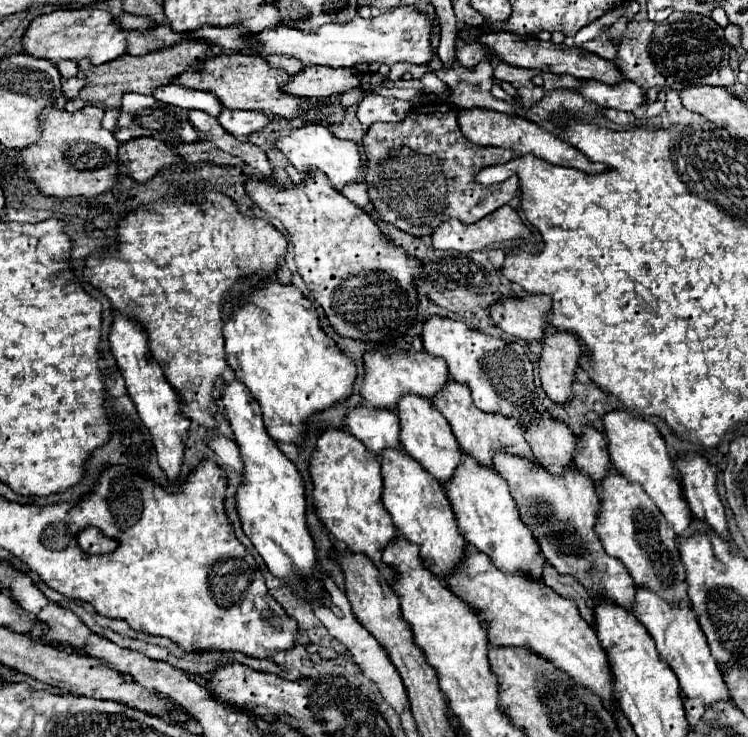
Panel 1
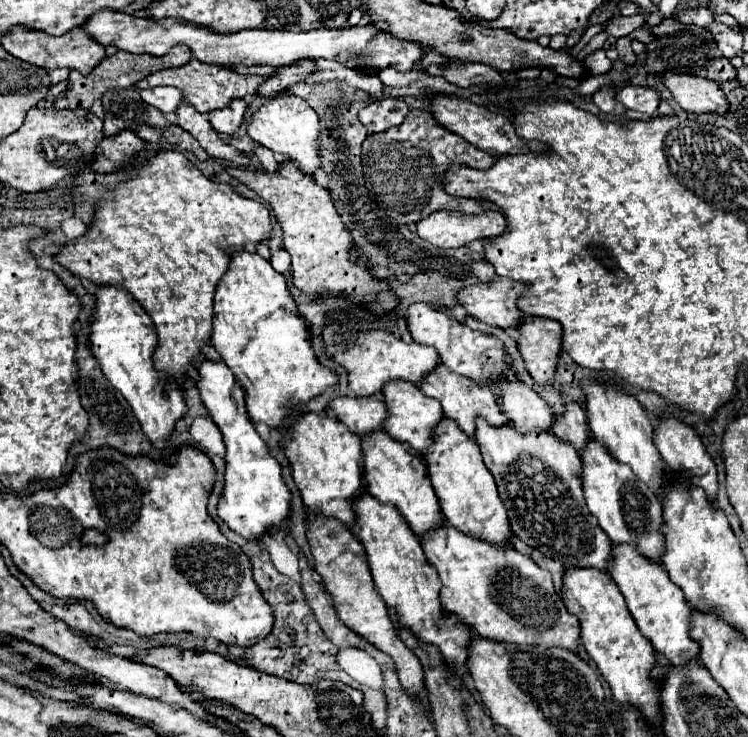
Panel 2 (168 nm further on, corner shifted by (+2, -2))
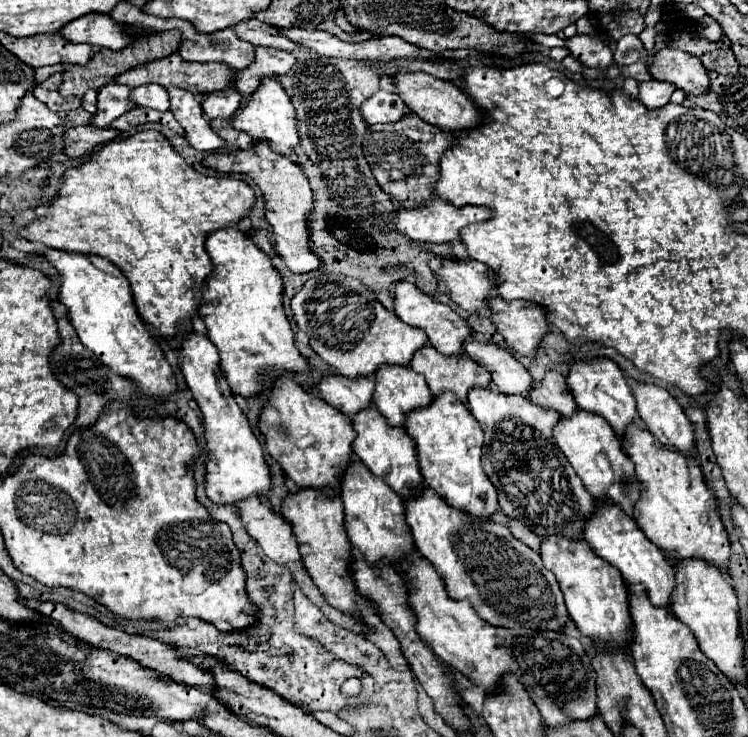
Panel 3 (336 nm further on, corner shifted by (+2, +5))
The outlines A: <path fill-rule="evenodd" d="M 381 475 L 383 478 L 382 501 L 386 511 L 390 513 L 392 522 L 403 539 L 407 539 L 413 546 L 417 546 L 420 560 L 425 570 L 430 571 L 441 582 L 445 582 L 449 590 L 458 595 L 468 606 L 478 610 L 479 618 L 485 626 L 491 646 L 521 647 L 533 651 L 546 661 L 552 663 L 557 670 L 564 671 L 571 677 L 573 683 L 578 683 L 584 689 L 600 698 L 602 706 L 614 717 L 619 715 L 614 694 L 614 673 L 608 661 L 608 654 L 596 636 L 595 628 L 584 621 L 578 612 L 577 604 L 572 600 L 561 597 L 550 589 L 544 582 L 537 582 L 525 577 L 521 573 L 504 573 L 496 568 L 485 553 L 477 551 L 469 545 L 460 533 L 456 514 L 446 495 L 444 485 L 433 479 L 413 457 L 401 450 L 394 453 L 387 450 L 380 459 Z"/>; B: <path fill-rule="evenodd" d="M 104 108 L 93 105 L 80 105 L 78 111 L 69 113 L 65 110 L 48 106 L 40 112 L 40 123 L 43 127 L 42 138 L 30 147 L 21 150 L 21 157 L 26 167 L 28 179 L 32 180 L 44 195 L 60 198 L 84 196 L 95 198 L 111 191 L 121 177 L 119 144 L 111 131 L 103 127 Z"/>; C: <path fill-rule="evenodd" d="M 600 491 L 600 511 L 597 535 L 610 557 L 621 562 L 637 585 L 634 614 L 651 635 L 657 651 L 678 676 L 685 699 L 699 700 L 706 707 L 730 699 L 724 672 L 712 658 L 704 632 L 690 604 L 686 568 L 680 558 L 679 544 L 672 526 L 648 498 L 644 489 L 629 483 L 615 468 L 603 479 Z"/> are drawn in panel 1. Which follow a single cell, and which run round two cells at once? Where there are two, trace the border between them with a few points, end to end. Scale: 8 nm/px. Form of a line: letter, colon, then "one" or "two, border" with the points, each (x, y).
A: two, border (468, 544), (464, 551), (463, 562), (445, 582)
B: one
C: two, border (637, 587), (650, 590), (669, 603), (689, 603)

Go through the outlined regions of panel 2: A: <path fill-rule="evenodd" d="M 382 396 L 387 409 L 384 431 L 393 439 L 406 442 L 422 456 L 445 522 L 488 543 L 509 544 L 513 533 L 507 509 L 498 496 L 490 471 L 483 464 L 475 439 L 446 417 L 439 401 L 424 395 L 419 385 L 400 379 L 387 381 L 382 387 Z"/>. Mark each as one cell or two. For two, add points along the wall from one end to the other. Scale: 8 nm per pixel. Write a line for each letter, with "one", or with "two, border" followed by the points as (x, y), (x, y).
A: two, border (444, 416), (439, 419), (433, 429), (431, 443), (425, 449), (422, 457)

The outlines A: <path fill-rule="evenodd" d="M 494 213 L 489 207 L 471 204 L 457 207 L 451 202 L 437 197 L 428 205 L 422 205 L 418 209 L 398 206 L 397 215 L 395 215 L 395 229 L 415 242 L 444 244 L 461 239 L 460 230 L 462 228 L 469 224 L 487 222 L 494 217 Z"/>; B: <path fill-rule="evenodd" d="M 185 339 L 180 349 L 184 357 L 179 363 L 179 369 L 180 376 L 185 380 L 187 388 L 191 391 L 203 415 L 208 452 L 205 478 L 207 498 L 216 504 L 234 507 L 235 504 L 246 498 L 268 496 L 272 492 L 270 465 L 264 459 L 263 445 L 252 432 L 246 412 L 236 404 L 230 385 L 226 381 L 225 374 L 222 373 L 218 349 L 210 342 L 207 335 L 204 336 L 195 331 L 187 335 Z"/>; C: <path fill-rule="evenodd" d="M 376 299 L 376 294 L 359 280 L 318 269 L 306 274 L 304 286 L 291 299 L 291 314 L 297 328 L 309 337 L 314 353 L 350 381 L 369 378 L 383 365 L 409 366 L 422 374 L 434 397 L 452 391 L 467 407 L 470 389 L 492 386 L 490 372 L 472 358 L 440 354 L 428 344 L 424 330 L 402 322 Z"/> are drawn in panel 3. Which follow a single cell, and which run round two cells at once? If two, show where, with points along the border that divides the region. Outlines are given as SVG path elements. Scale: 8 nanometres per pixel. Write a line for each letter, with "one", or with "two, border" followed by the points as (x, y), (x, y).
A: one
B: one
C: two, border (428, 344), (411, 358), (409, 365)

